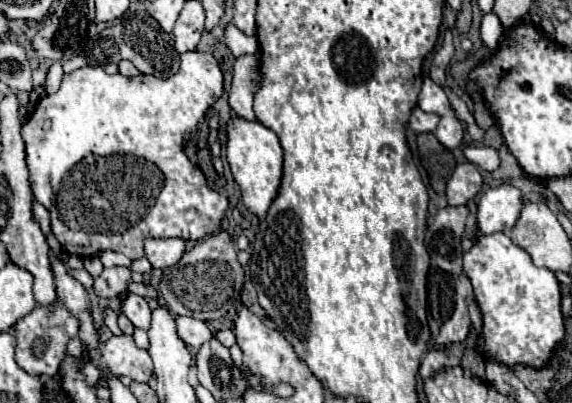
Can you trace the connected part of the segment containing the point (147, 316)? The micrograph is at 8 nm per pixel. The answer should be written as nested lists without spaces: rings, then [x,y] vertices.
[[[129,294],[129,296],[123,300],[121,310],[123,310],[123,314],[133,322],[135,328],[149,330],[149,324],[151,324],[151,308],[149,308],[149,304],[147,304],[145,298],[135,296],[135,294]]]

